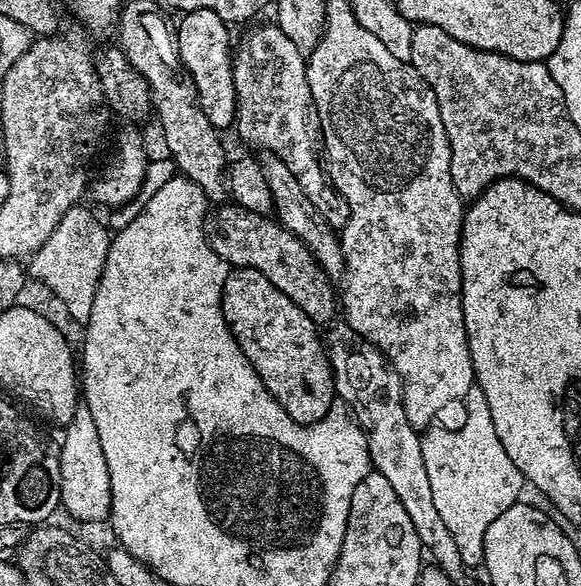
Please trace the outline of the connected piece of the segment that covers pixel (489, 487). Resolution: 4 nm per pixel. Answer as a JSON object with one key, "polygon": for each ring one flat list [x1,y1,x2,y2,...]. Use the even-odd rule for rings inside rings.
{"polygon":[[473,386,468,389,464,400,466,406,466,420,462,427,455,431,449,431,446,427,434,425,421,436,425,468,428,469,429,484,432,485,433,504,440,513,441,520,448,525,456,546,460,549,460,556,463,558,467,568,474,569,474,566,483,562,484,533,488,533,488,525,504,513,513,503,523,498,522,487,524,480,520,469,512,465,512,457,504,453,504,445,500,445,500,437,496,437,496,425,492,425,492,412,488,410,488,401,484,398,484,389]]}

